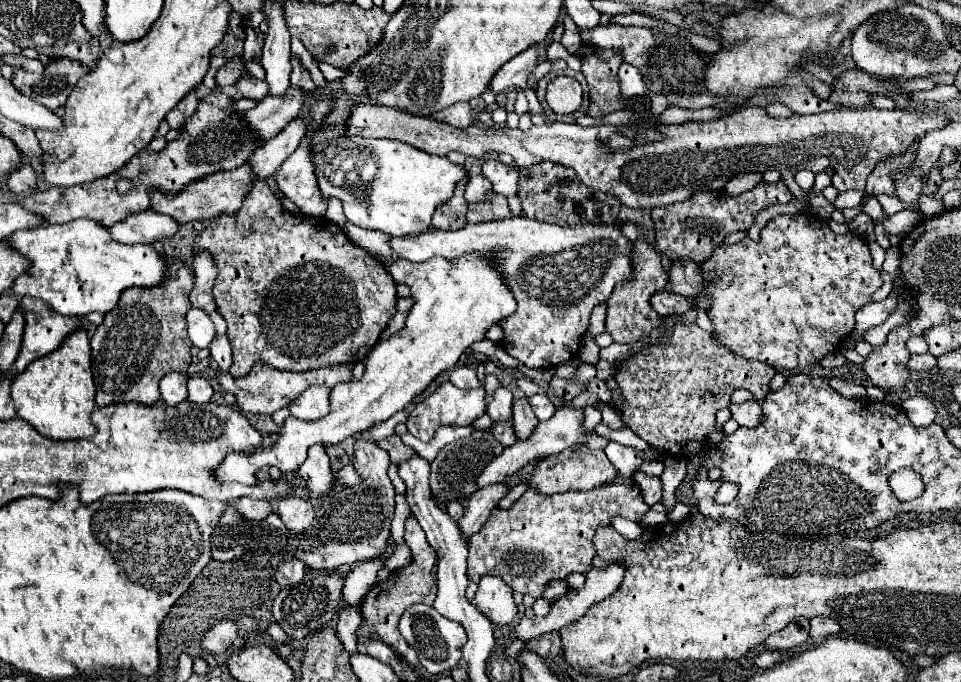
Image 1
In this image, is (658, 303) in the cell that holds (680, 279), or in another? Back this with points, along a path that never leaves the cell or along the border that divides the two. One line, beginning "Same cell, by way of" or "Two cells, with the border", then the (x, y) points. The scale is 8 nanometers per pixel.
Two cells, with the border (666, 289), (670, 290), (671, 292), (676, 292), (677, 294), (681, 294), (681, 296), (696, 300)

